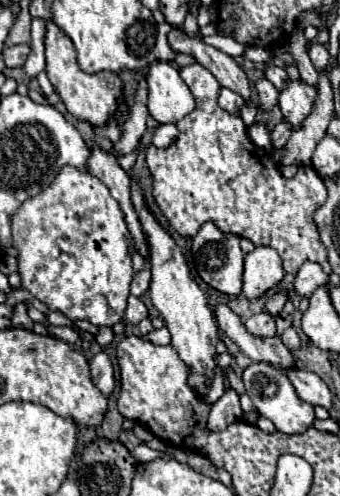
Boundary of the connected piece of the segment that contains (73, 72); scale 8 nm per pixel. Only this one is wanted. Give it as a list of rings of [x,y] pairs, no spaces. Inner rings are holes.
[[[52,20],[46,22],[44,46],[46,46],[46,74],[48,74],[54,90],[58,90],[68,112],[90,124],[98,124],[98,126],[110,124],[112,114],[116,112],[118,98],[122,96],[120,78],[114,72],[98,72],[98,74],[82,72],[76,62],[76,48],[74,48],[72,40]]]

